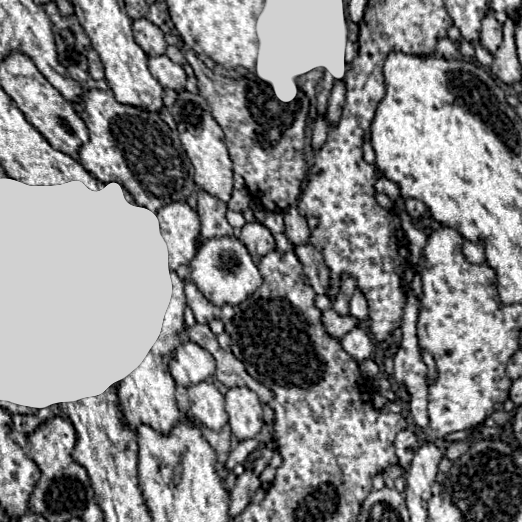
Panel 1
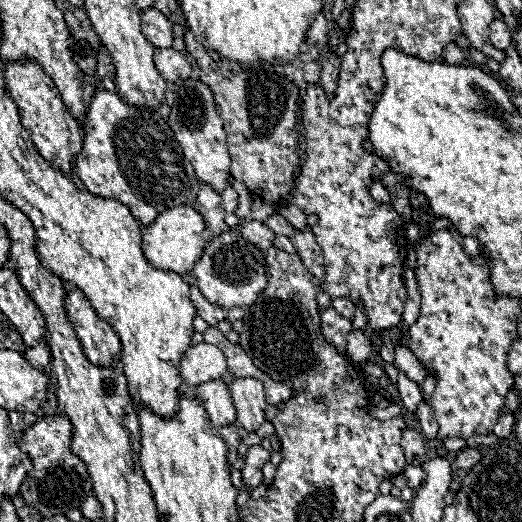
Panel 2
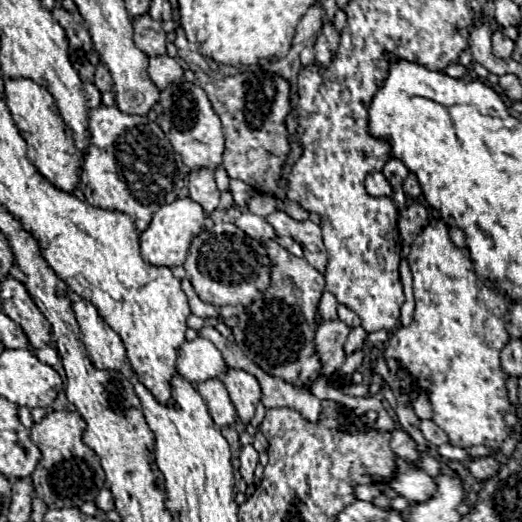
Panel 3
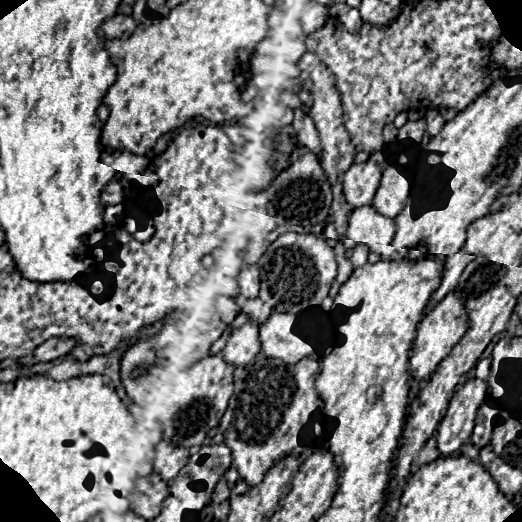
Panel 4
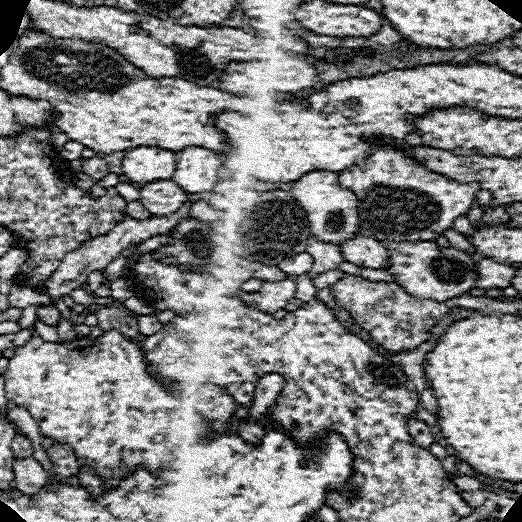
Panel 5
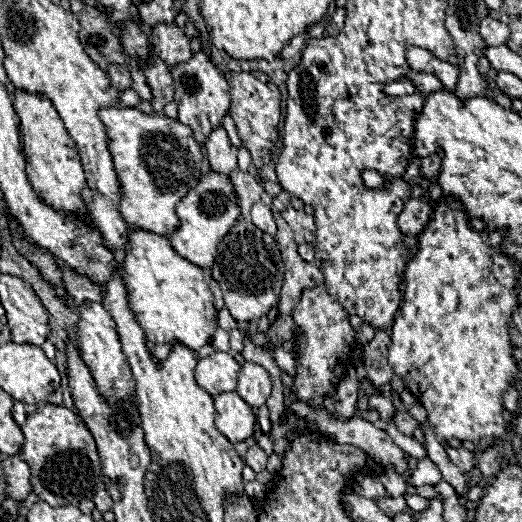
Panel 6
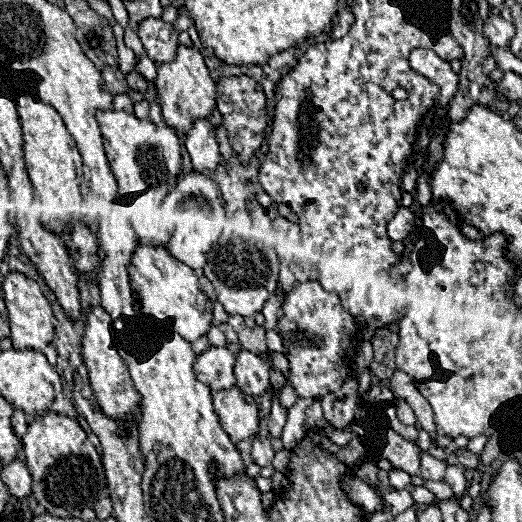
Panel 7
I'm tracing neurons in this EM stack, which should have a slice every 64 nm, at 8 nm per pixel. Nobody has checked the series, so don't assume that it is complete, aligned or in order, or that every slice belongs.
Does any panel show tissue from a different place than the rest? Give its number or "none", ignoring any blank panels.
none

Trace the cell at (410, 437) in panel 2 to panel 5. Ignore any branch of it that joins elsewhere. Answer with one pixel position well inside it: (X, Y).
(47, 315)

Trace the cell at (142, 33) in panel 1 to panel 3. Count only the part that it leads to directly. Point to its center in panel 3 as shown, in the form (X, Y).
(150, 38)

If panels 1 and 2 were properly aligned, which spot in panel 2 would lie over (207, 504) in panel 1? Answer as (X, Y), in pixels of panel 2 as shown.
(210, 496)

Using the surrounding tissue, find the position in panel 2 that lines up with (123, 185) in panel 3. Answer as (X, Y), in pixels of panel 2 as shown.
(128, 179)

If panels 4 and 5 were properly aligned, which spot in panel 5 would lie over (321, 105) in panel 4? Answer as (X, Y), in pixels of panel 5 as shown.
(99, 261)

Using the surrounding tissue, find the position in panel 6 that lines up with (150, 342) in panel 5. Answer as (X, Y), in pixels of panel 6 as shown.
(380, 321)

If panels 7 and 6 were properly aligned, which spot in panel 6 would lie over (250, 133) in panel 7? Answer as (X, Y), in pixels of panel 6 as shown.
(262, 125)

